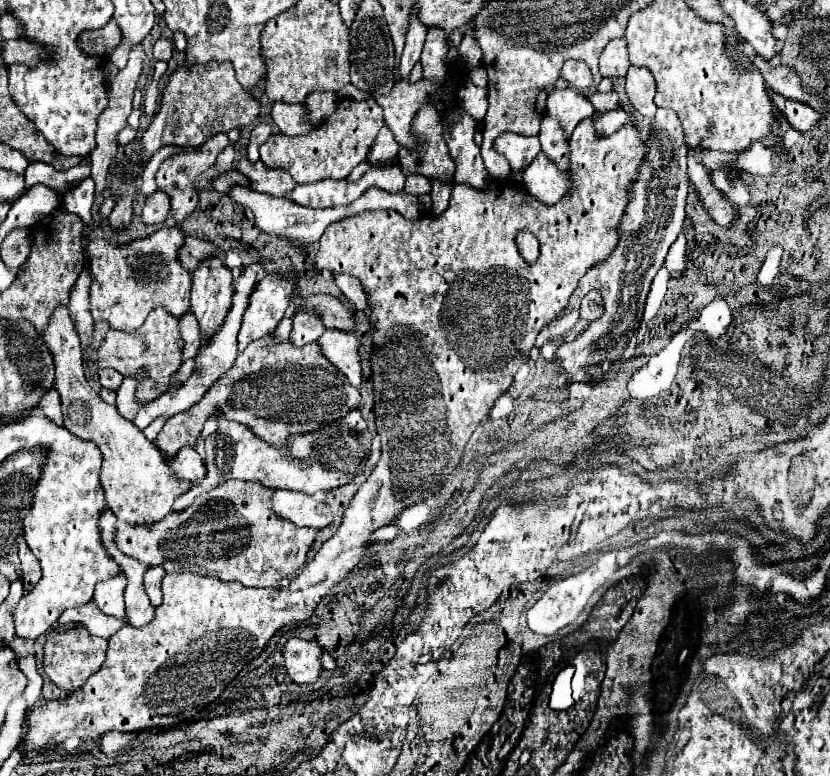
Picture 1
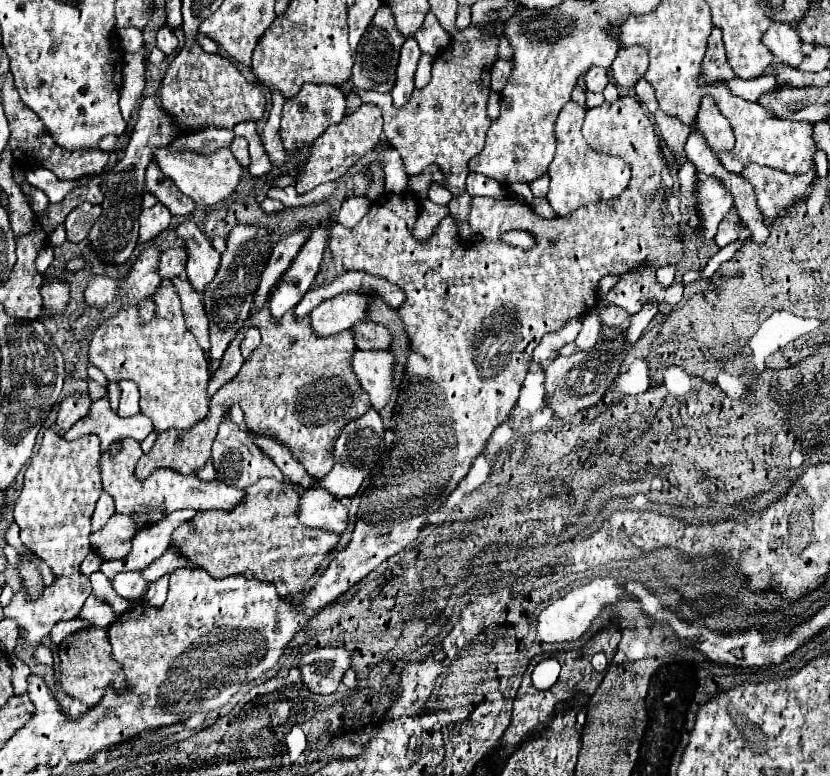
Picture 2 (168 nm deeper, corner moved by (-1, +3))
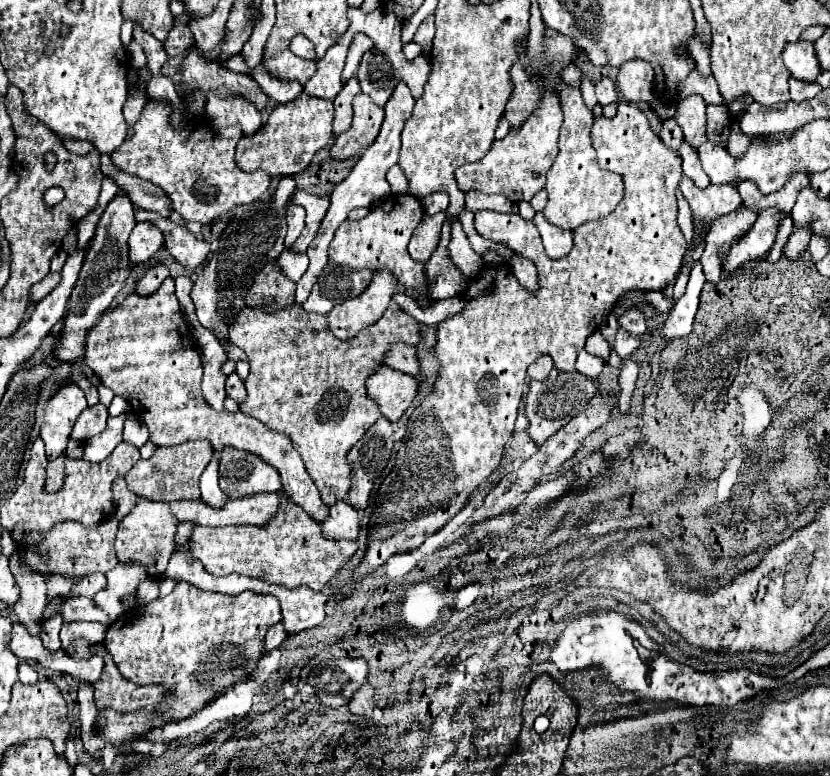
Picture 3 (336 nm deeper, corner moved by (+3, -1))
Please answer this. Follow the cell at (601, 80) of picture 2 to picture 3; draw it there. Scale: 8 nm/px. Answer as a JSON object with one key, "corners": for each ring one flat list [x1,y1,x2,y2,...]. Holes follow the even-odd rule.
{"corners":[[608,77,600,79,594,89,596,89,596,97,598,97,598,103,600,103,600,105,608,105,608,103,620,99,620,97,618,97,618,91,614,93,614,83,612,83]]}

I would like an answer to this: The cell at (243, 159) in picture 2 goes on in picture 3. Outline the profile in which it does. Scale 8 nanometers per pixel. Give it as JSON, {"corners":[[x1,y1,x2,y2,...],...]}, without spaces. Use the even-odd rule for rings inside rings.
{"corners":[[304,91,288,103,280,103,270,113,268,121,256,131,252,139,240,139,236,147,236,165,246,171,264,171,272,177,294,175,308,167,314,153,328,145,332,137,334,105,328,99,306,95]]}

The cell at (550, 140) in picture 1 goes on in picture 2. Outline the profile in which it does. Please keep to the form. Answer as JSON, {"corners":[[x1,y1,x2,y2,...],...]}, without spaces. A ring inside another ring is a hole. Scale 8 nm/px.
{"corners":[[570,101,564,105,558,121,556,121,556,137,558,137,558,149,554,155,554,161,548,167,550,177,550,191,548,191,548,203,556,211,556,215,564,217,576,211,578,207,586,203,596,201,612,201,620,197,620,193,630,183,630,167,624,159,610,157,596,153,582,137,582,123,584,123,586,109,578,103]]}

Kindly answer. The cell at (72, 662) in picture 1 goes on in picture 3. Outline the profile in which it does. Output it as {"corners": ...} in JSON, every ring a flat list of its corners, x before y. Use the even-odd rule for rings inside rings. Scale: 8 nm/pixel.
{"corners":[[94,643,90,649,94,655,100,655,104,659,102,679,92,683,94,703,98,709,116,709,118,713,128,713,144,707,154,707,168,693,160,685,142,687,134,685,132,681,124,681,124,677,120,677,120,671,116,669,116,663,112,661,112,655,104,649,102,643]]}

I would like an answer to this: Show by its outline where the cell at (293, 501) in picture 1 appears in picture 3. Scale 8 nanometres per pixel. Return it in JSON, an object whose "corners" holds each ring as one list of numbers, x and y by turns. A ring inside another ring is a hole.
{"corners":[[336,501,336,505,328,507,328,517,320,523,320,529,328,539,356,539,360,519,354,507,346,501]]}

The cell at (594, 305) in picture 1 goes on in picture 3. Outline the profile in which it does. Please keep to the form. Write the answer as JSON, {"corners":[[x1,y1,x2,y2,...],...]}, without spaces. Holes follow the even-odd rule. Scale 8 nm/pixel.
{"corners":[[628,309,624,311,620,317,618,317,618,323,622,329,626,329,628,333,632,335,644,335,646,333,646,321,644,321,644,315,636,309]]}

